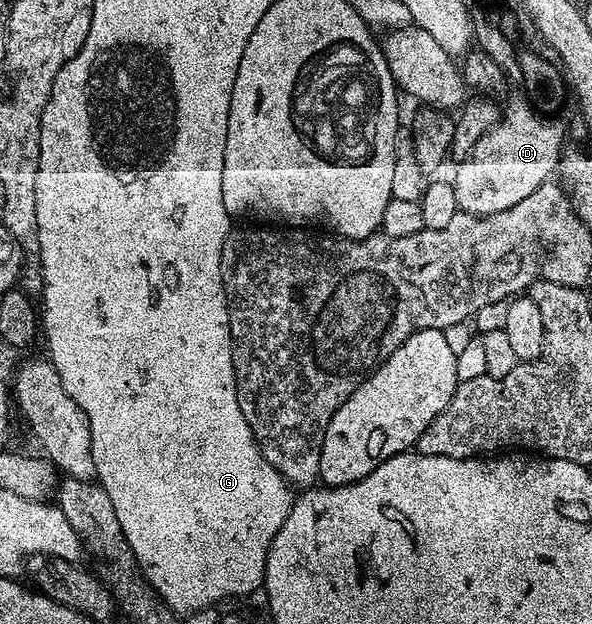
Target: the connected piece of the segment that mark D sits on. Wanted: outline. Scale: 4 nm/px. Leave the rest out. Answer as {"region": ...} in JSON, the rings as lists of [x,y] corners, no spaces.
{"region":[[[525,98],[517,99],[505,105],[507,108],[499,115],[498,123],[483,134],[466,157],[457,161],[452,183],[459,212],[473,216],[500,214],[500,210],[524,202],[536,186],[547,183],[555,175],[567,129],[561,119],[544,116],[534,111]]]}

